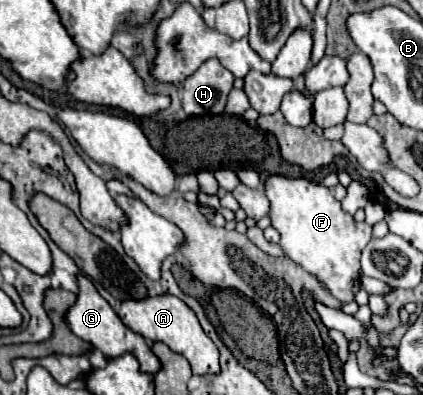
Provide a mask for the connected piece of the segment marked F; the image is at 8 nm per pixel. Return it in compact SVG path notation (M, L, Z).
M270 175L264 191L272 201L270 219L282 237L282 251L304 271L314 275L336 299L342 303L354 301L354 295L360 291L360 285L356 285L360 283L360 255L372 239L372 227L368 223L358 225L352 215L344 213L340 201L336 201L332 191L324 185Z

